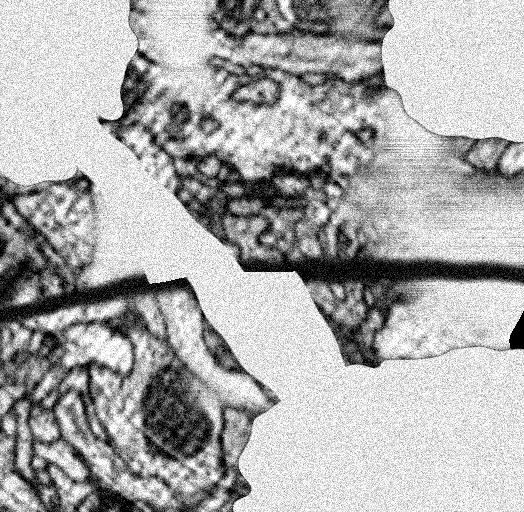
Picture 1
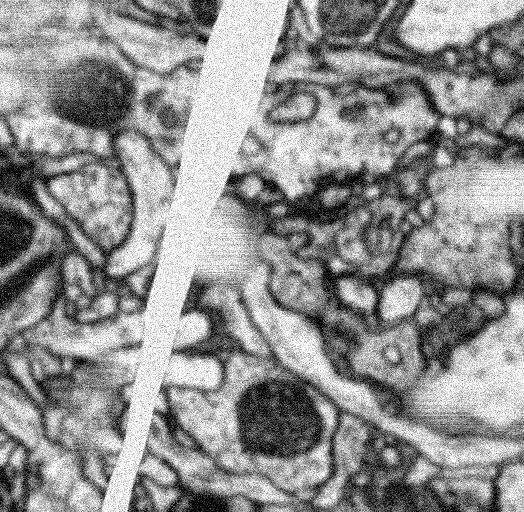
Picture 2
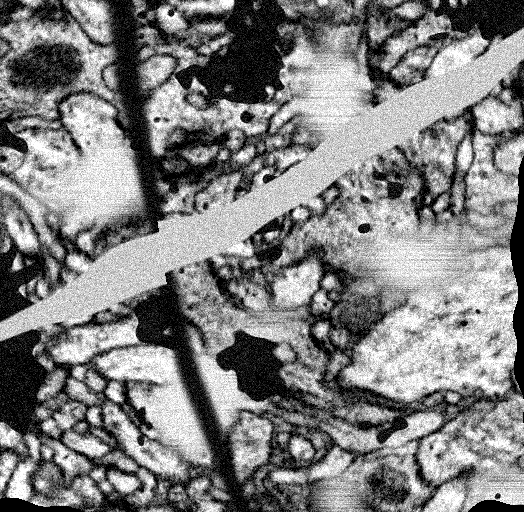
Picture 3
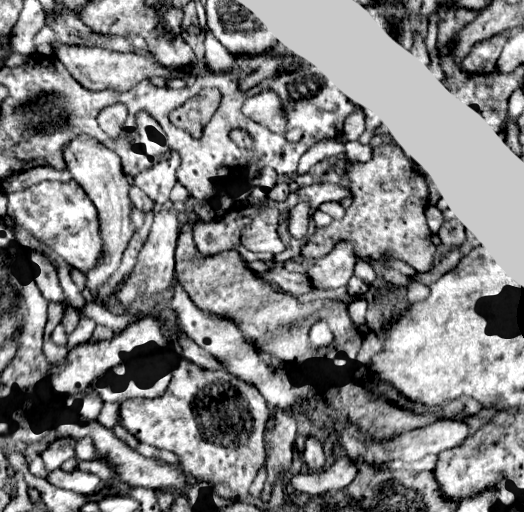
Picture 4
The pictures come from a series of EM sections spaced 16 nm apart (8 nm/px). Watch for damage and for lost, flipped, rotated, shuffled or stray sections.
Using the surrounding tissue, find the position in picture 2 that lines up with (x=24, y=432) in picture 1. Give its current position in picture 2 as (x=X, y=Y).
(x=86, y=444)

